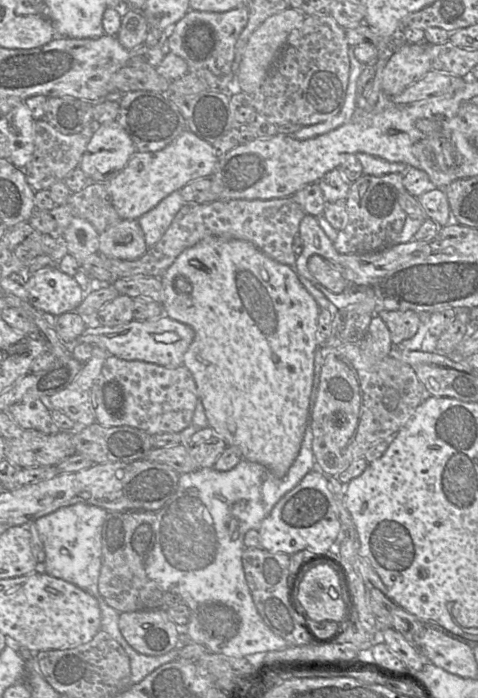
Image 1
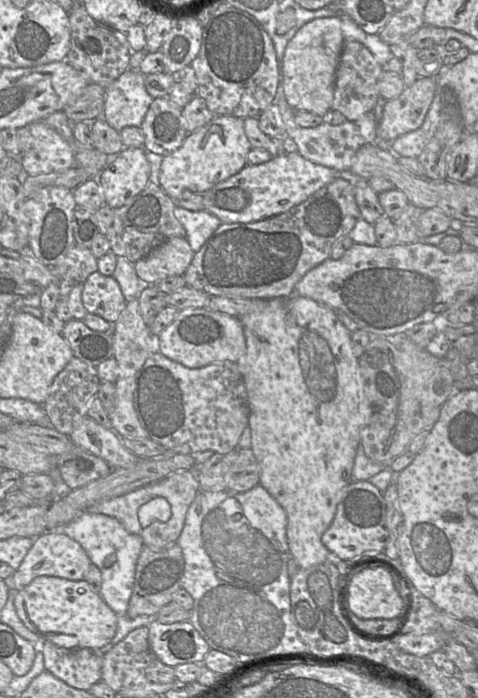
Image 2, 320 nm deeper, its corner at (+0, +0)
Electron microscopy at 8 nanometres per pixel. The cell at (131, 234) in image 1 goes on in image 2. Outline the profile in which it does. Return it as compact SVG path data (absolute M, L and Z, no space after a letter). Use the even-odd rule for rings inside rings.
M171 237L134 263L139 279L150 285L170 276L180 276L189 267L194 251L184 238Z

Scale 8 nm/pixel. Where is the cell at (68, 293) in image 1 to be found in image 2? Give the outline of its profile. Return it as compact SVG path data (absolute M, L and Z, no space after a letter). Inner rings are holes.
M98 271L82 283L81 298L87 313L100 316L111 324L118 320L127 305L116 279Z

